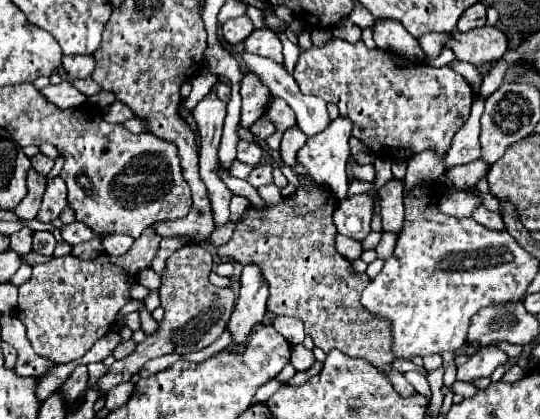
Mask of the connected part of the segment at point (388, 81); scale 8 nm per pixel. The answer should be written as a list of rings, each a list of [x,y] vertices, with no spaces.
[[[332,37],[322,47],[300,51],[294,79],[302,93],[336,103],[340,115],[352,121],[352,135],[374,155],[390,161],[406,161],[426,149],[444,155],[472,107],[472,89],[454,69],[410,63],[400,55],[368,49],[364,41],[348,43]]]

